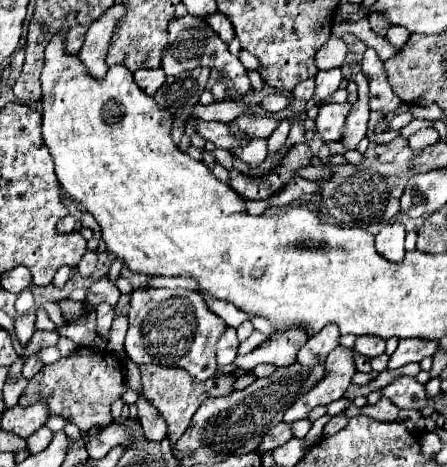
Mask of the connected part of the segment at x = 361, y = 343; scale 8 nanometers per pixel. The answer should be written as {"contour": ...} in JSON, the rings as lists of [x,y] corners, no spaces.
{"contour":[[[357,337],[355,351],[365,357],[377,357],[385,353],[385,341],[379,337]]]}

